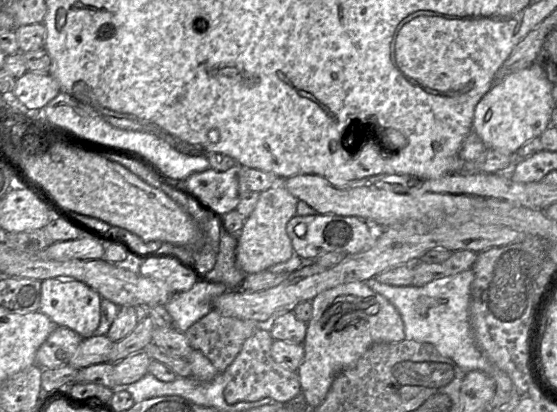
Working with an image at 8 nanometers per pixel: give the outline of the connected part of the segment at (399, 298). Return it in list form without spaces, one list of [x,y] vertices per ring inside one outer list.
[[[468,269],[423,286],[388,285],[374,277],[364,282],[395,306],[404,324],[406,340],[429,343],[442,356],[453,360],[466,374],[481,371],[494,380],[496,390],[510,392],[515,390],[510,377],[486,357],[474,338],[469,316],[471,284],[474,277],[472,269]]]

